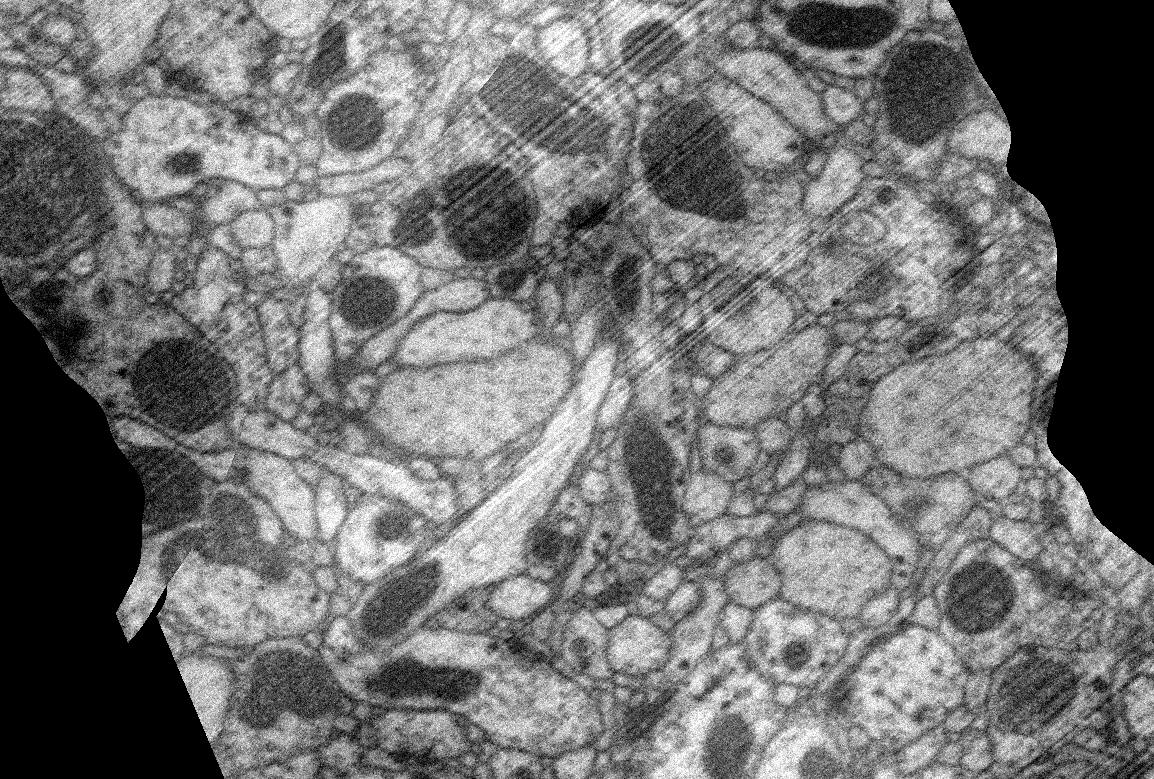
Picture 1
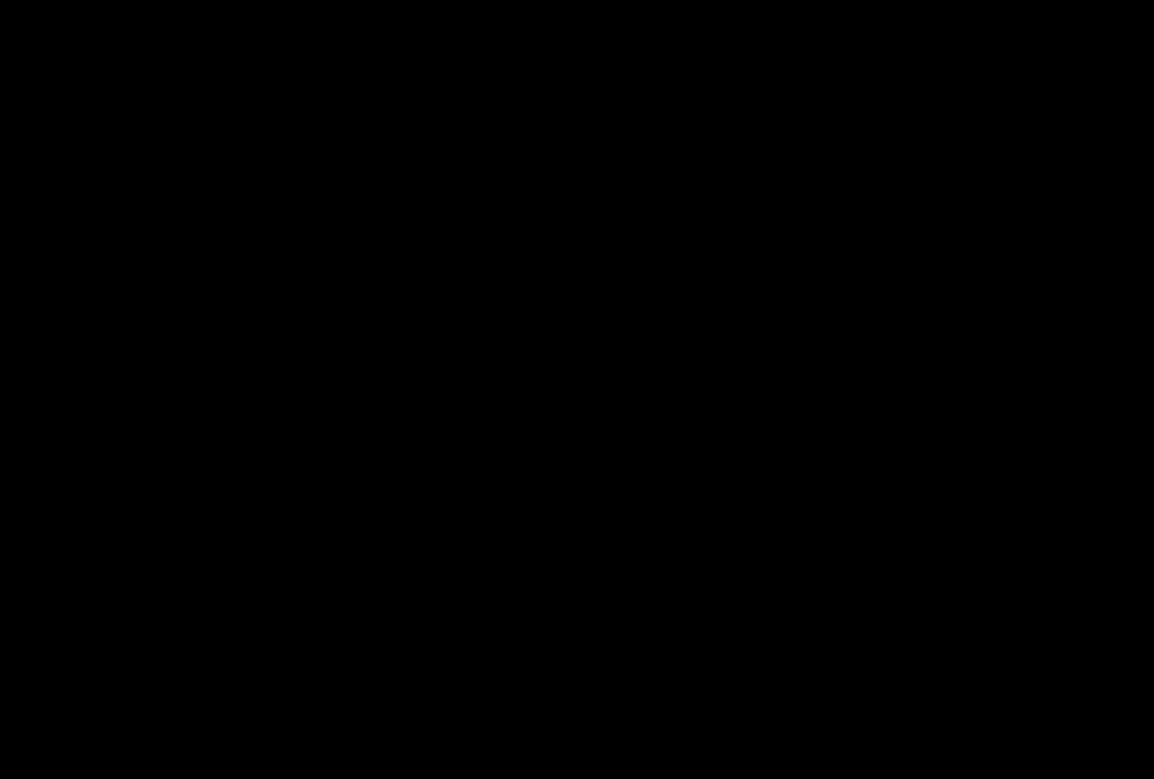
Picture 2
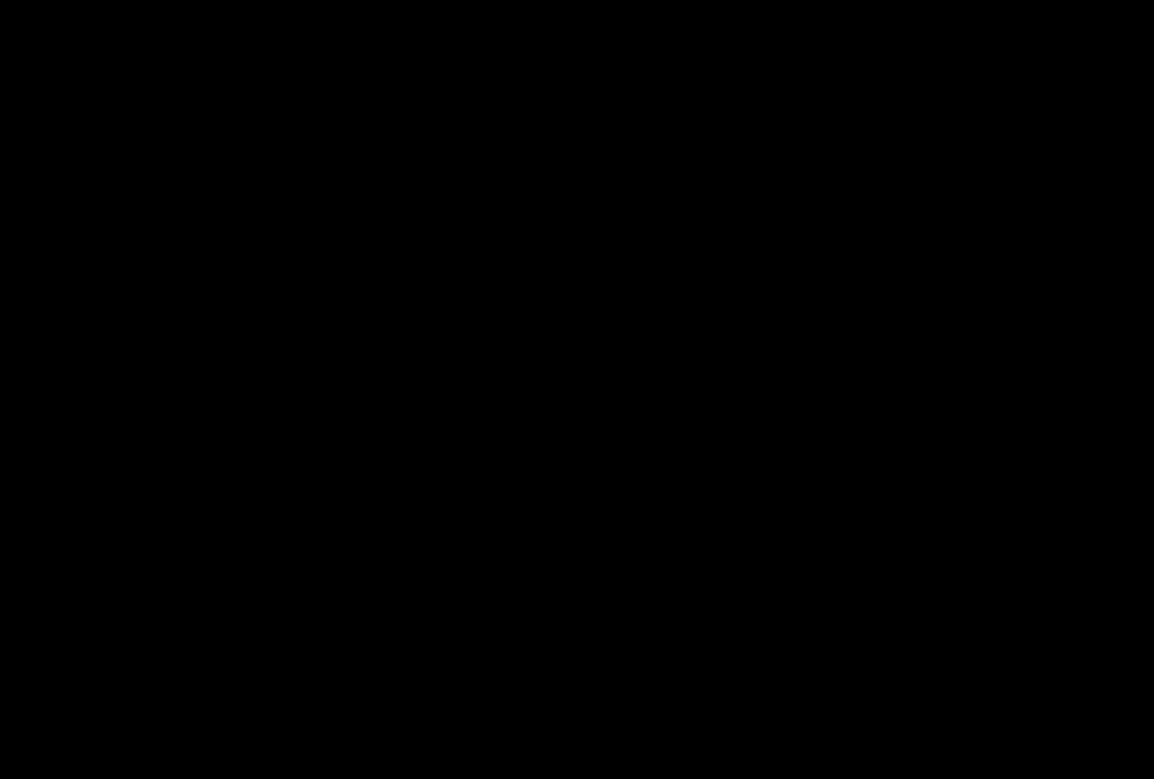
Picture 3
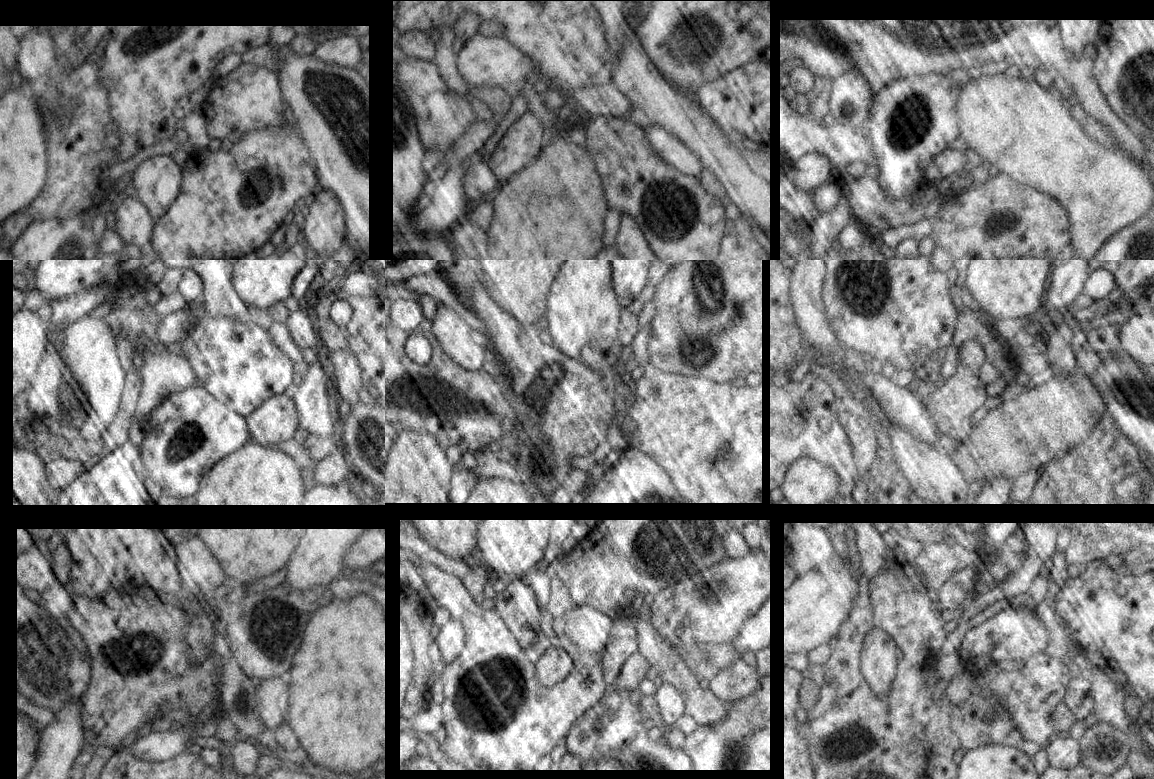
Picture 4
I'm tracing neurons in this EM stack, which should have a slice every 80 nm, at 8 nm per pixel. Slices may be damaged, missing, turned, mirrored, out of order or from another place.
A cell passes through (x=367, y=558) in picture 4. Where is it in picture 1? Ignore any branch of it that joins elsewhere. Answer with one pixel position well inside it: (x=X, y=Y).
(x=773, y=435)

